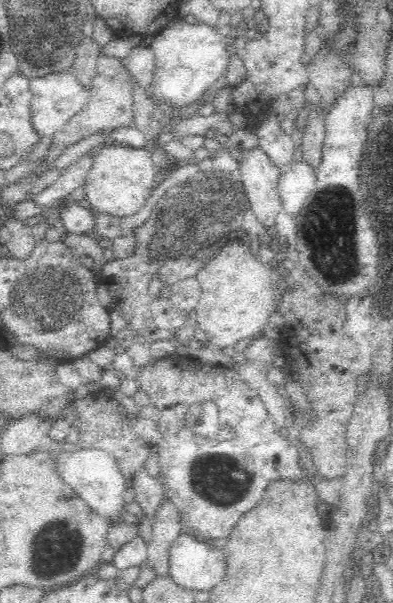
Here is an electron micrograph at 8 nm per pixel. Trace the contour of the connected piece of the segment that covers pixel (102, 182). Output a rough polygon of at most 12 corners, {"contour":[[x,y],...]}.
{"contour":[[146,148],[94,152],[82,204],[137,214],[157,185]]}

